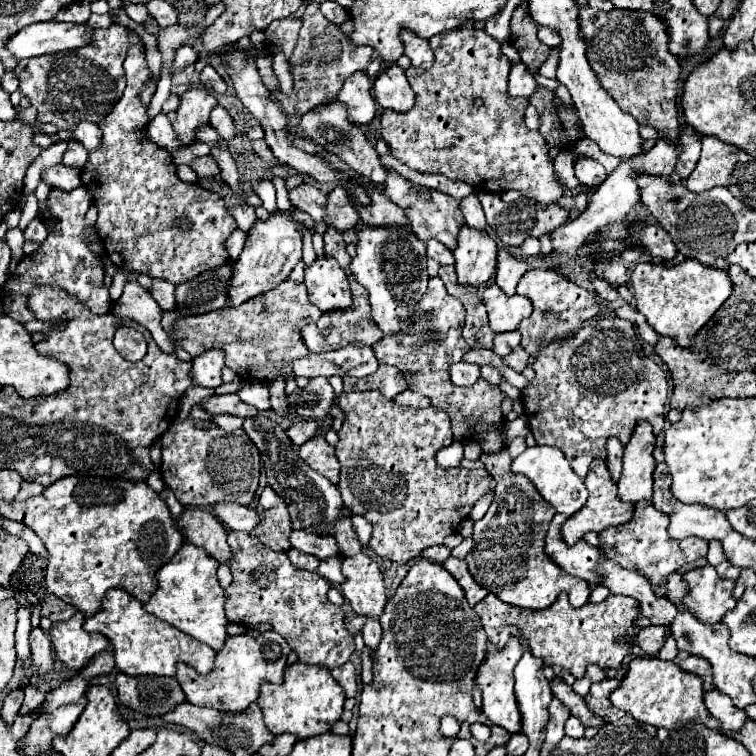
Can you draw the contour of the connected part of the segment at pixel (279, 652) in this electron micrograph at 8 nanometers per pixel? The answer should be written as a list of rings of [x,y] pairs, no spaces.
[[[268,630],[262,634],[242,632],[242,634],[226,638],[224,648],[216,652],[216,664],[212,672],[202,676],[194,672],[192,666],[178,662],[176,680],[180,682],[186,694],[186,700],[192,704],[212,704],[214,708],[222,706],[222,710],[226,712],[242,712],[244,708],[248,708],[250,702],[258,698],[260,682],[280,684],[282,672],[286,668],[288,652],[290,652],[290,646],[274,630]]]

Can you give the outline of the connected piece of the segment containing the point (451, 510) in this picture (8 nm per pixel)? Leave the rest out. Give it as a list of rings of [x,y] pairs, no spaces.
[[[376,390],[342,392],[338,396],[338,406],[346,414],[342,430],[338,432],[340,442],[336,446],[336,458],[340,460],[338,490],[346,508],[352,514],[364,516],[374,526],[368,546],[380,558],[404,564],[418,558],[424,548],[442,544],[442,540],[456,532],[460,522],[468,518],[474,502],[488,490],[494,490],[496,482],[484,468],[468,470],[458,466],[444,470],[436,464],[434,454],[452,442],[450,418],[444,410],[436,406],[424,410],[400,406],[394,400],[386,400]]]

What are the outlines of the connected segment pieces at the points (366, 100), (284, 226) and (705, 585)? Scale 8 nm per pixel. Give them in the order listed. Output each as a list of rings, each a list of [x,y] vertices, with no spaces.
[[[364,70],[348,76],[348,80],[344,82],[344,86],[340,90],[338,100],[348,104],[348,118],[354,124],[368,124],[376,114],[372,82]]]
[[[276,210],[268,220],[256,220],[252,230],[248,232],[246,246],[240,258],[232,268],[232,284],[230,284],[230,306],[242,304],[252,296],[264,294],[272,290],[276,284],[284,282],[292,268],[302,260],[302,222],[294,218],[292,212]]]
[[[712,566],[690,570],[684,574],[684,580],[690,586],[686,602],[698,620],[706,624],[720,622],[720,618],[736,606],[732,598],[734,580],[720,578]]]

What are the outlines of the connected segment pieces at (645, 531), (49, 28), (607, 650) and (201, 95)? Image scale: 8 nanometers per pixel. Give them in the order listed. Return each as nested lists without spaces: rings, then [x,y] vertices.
[[[644,500],[644,502],[636,504],[634,518],[628,524],[606,528],[600,534],[600,550],[608,558],[616,560],[622,568],[634,570],[640,576],[644,576],[652,584],[654,592],[658,596],[664,596],[666,594],[666,576],[670,572],[676,572],[686,562],[694,562],[698,558],[704,558],[706,550],[708,550],[706,540],[700,540],[700,538],[672,540],[668,536],[666,528],[668,528],[668,516]]]
[[[36,22],[16,32],[8,42],[6,50],[16,58],[34,58],[42,54],[54,54],[60,50],[80,48],[90,42],[92,28],[86,24],[72,22]]]
[[[488,594],[474,606],[474,612],[482,620],[486,636],[492,644],[498,642],[498,632],[504,626],[514,624],[528,640],[528,646],[536,658],[540,658],[546,666],[566,668],[574,674],[574,678],[582,678],[588,664],[620,670],[624,666],[624,656],[628,656],[634,646],[640,646],[648,656],[658,656],[668,636],[668,626],[650,624],[648,628],[636,628],[634,620],[638,618],[638,612],[634,610],[634,600],[630,596],[608,596],[600,604],[588,602],[582,608],[572,608],[568,596],[560,594],[558,600],[546,610],[526,610],[500,602],[498,596]]]
[[[190,88],[180,96],[178,118],[172,124],[180,140],[180,146],[188,146],[196,140],[196,132],[202,124],[208,124],[210,112],[218,106],[218,100],[204,88]]]

